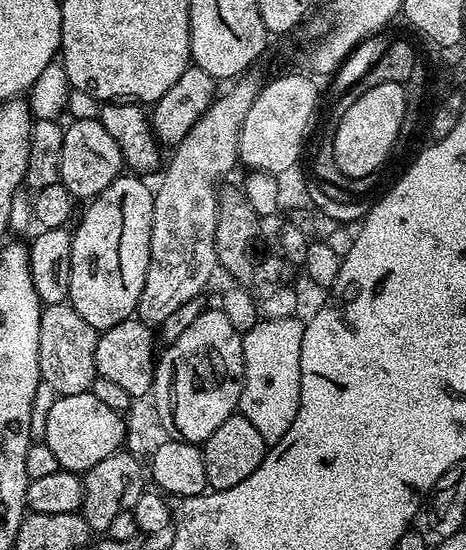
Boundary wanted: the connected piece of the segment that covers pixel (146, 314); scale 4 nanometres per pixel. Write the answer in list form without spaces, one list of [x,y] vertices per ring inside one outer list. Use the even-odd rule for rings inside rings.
[[[244,75],[225,97],[217,96],[209,109],[190,127],[190,131],[171,150],[172,158],[167,158],[163,166],[164,178],[160,186],[155,186],[152,194],[154,211],[150,227],[150,263],[146,271],[146,283],[142,287],[140,301],[136,304],[139,320],[149,325],[159,326],[161,321],[170,319],[182,303],[190,303],[201,296],[200,292],[208,285],[212,272],[217,272],[218,262],[214,247],[214,231],[218,227],[218,186],[220,176],[231,171],[240,161],[240,132],[242,123],[246,123],[246,114],[254,107],[254,99],[260,93],[261,82],[256,82],[252,75]]]

